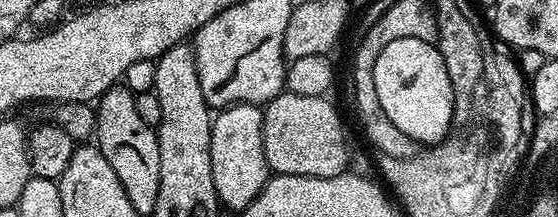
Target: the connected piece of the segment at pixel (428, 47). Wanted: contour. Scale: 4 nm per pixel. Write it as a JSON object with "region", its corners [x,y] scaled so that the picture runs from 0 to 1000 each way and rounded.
{"region":[[[717,175],[699,198],[676,263],[668,373],[703,594],[751,664],[780,673],[796,641],[792,627],[806,599],[808,548],[817,548],[819,521],[805,336],[780,203],[749,175]]]}

